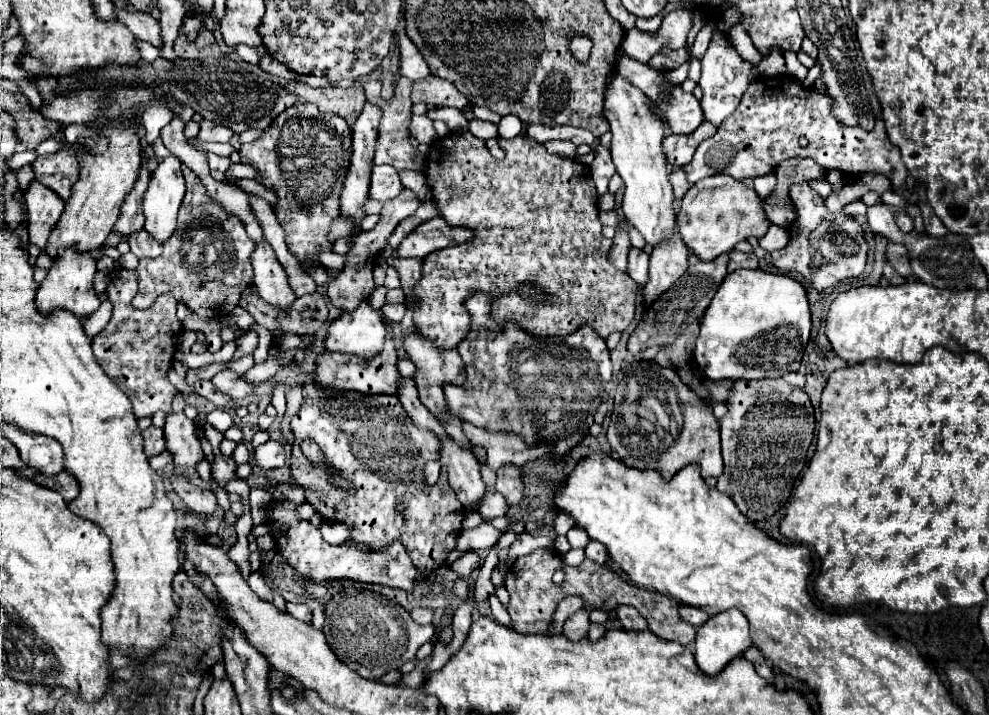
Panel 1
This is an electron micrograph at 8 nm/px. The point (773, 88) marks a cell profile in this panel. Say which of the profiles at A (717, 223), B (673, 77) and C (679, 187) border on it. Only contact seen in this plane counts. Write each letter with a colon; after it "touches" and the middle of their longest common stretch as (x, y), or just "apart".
A: touches (720, 173)
B: apart
C: touches (685, 176)

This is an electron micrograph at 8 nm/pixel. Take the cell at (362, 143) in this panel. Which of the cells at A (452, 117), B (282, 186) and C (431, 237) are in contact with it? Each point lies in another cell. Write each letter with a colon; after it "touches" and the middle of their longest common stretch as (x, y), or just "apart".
A: apart
B: touches (346, 171)
C: apart

